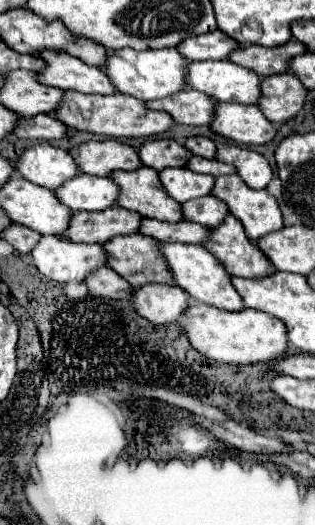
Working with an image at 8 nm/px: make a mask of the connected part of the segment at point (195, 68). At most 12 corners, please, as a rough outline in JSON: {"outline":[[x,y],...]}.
{"outline":[[227,59],[189,63],[215,101],[257,105],[261,77]]}

